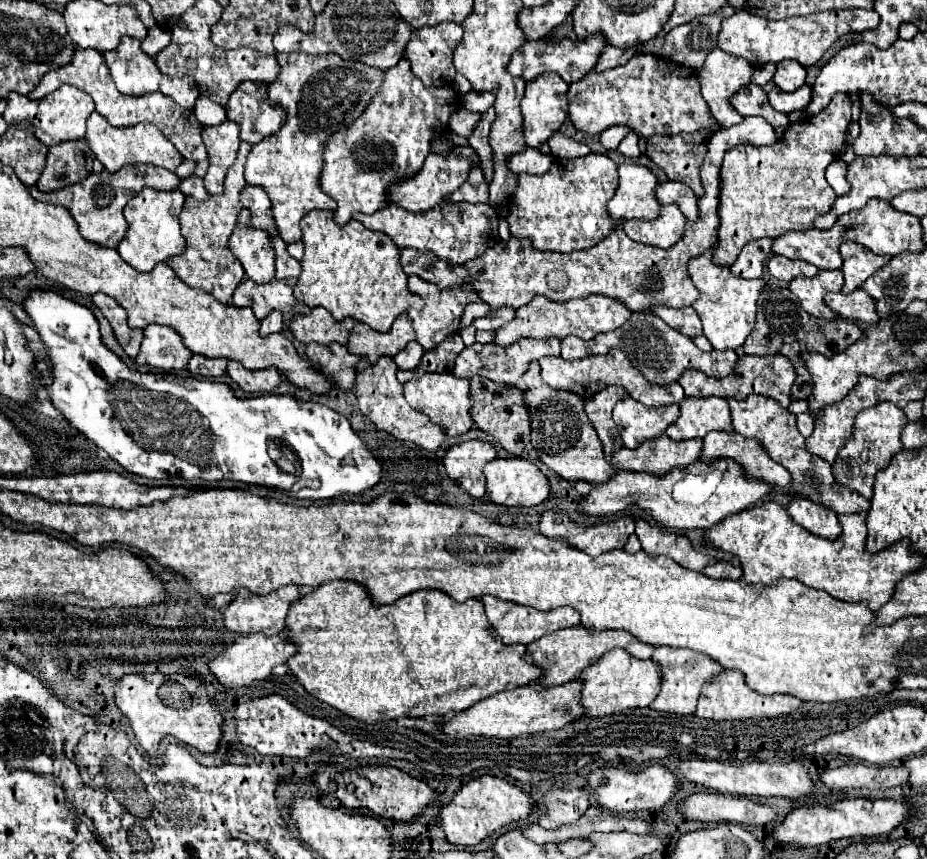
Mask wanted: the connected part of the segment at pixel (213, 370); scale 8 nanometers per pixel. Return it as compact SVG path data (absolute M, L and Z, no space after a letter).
M193 354L189 364L187 364L187 370L191 374L199 374L199 376L223 376L225 374L225 366L227 366L227 360L219 360L219 358L203 358L199 354Z

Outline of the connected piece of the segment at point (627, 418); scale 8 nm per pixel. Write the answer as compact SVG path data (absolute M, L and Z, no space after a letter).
M631 396L619 400L619 404L613 408L613 420L619 428L625 448L637 448L647 440L663 436L667 426L675 424L677 418L677 404L671 404L667 408L647 408Z

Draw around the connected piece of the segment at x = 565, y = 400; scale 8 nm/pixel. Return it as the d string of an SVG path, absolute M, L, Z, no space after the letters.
M539 362L531 364L531 368L523 374L523 382L523 404L531 416L531 444L537 458L569 482L585 480L589 484L601 484L601 480L609 480L615 470L611 470L609 460L603 456L603 446L599 444L597 432L583 408L585 400L573 392L555 390L549 384L543 384Z

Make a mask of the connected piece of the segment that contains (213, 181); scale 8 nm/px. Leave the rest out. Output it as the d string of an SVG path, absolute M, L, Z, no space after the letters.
M225 120L219 126L205 126L201 130L203 144L209 154L209 170L203 178L205 188L209 194L223 192L223 180L227 168L235 162L239 140L239 126L231 120Z

